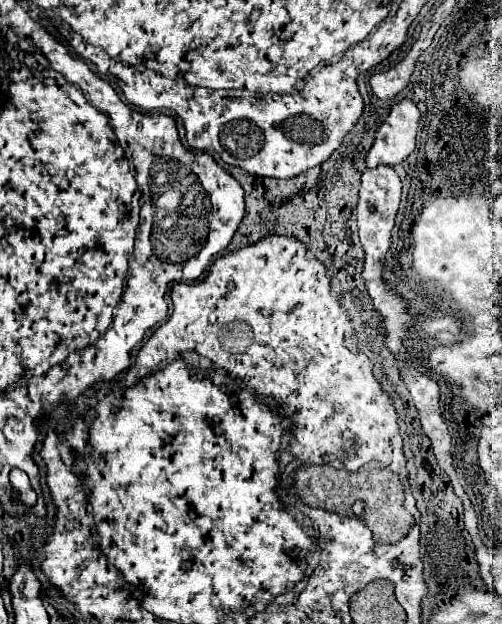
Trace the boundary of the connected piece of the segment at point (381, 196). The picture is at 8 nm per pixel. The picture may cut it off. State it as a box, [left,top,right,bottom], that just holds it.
[356,165,402,277]

